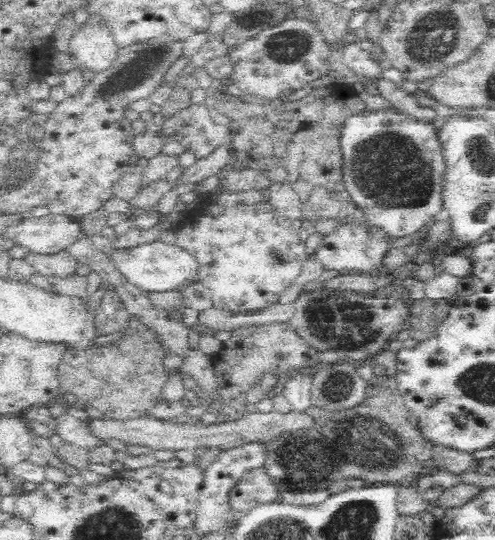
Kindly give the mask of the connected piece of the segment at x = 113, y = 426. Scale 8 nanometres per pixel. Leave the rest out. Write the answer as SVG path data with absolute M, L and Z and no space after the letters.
M253 410L244 418L235 420L234 422L221 423L219 425L204 426L200 422L188 421L181 419L177 421L163 421L155 416L140 417L128 421L117 421L112 419L97 419L93 416L91 426L92 435L102 439L117 438L121 442L133 442L133 444L141 444L156 450L179 450L179 449L195 449L199 450L203 447L212 447L213 445L221 445L229 449L237 449L240 446L251 443L262 443L267 445L283 433L289 431L315 430L316 418L311 414L287 412L287 414L279 414L279 412L259 412Z

